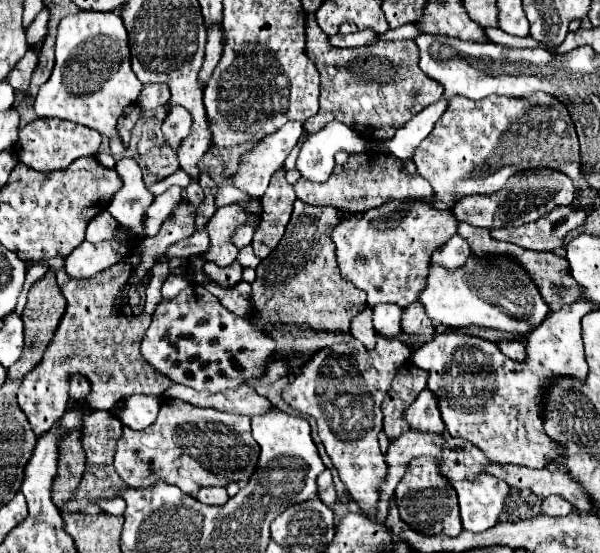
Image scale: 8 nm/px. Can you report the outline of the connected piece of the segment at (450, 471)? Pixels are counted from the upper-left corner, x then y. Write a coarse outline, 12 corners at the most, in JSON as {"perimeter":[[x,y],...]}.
{"perimeter":[[446,436],[438,466],[450,480],[472,480],[492,464],[470,442]]}

